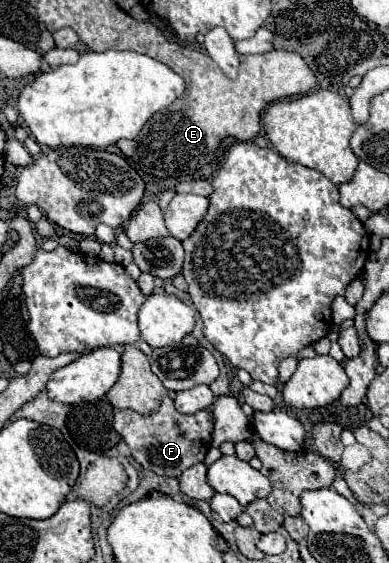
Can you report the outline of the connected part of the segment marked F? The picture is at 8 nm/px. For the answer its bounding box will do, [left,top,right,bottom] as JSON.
[113,397,213,477]

